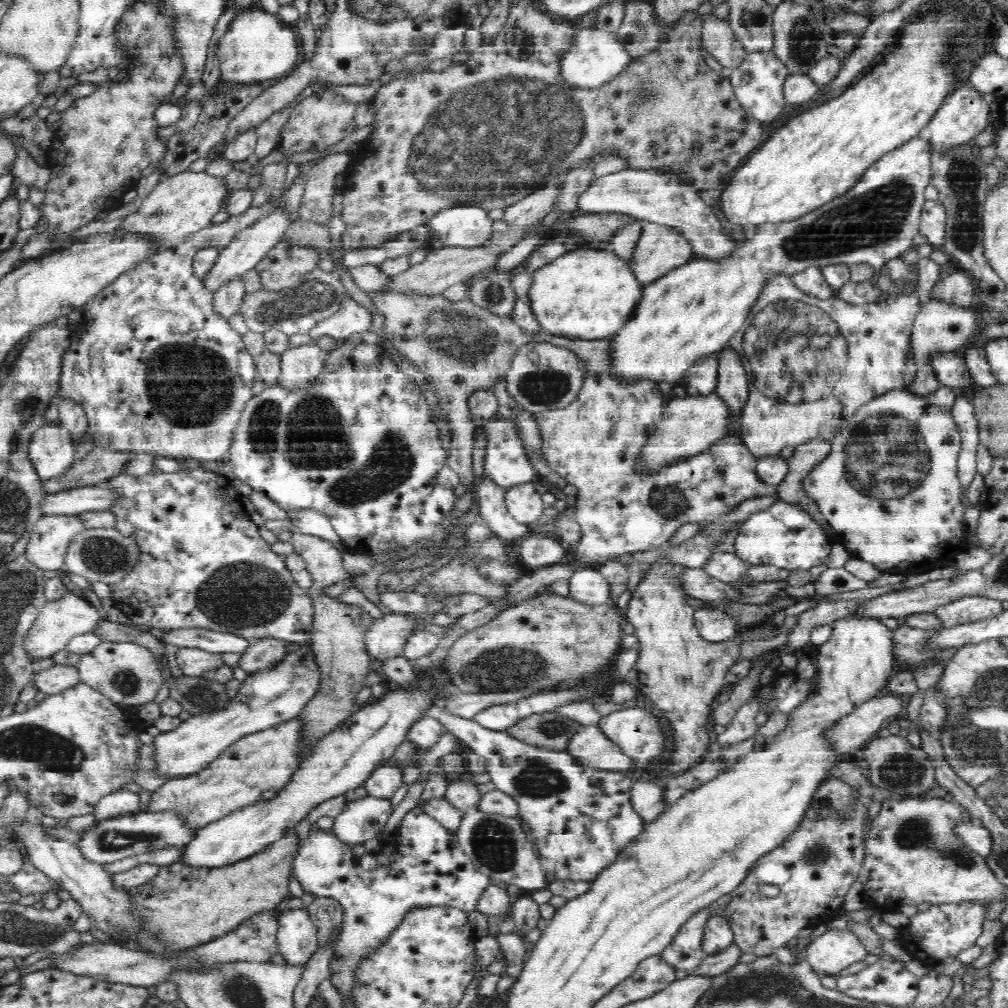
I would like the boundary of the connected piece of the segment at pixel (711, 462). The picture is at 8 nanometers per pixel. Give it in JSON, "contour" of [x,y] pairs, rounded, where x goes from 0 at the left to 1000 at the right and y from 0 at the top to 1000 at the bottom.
{"contour":[[[590,372],[579,374],[577,383],[575,383],[575,389],[573,389],[571,397],[567,401],[556,407],[540,408],[530,413],[534,425],[534,432],[536,432],[537,450],[539,450],[543,460],[548,464],[550,470],[554,470],[556,474],[562,476],[563,480],[567,480],[567,482],[571,482],[573,485],[571,493],[573,494],[574,504],[569,515],[577,524],[577,527],[579,527],[579,532],[577,532],[575,540],[566,546],[568,550],[565,553],[565,565],[568,565],[568,569],[573,569],[575,565],[594,566],[603,558],[617,559],[619,554],[629,552],[629,550],[649,548],[649,546],[659,543],[663,536],[679,520],[692,519],[696,526],[706,515],[722,509],[722,506],[728,506],[735,498],[741,497],[742,495],[765,493],[774,496],[772,494],[771,483],[760,482],[758,479],[752,477],[750,467],[748,467],[751,456],[742,449],[740,441],[732,441],[730,438],[719,437],[719,435],[713,437],[708,444],[696,452],[687,453],[686,456],[679,457],[677,460],[667,461],[666,464],[659,465],[654,472],[633,473],[632,470],[631,472],[627,472],[627,458],[629,458],[635,446],[639,444],[640,438],[643,438],[643,434],[648,427],[647,415],[653,415],[655,407],[657,407],[657,395],[653,393],[653,399],[651,399],[651,393],[647,393],[647,381],[633,381],[629,385],[621,386],[615,385],[615,382],[608,381],[607,377],[604,377],[604,373],[595,374]]]}

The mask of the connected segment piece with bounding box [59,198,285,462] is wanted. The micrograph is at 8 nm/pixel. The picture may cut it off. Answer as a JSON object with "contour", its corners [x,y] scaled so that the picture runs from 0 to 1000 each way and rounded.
{"contour":[[[279,196],[273,199],[267,198],[258,204],[250,205],[239,215],[229,216],[217,223],[208,222],[206,226],[197,228],[192,234],[187,235],[185,240],[181,240],[174,247],[151,251],[147,256],[139,258],[129,268],[122,270],[111,282],[104,284],[93,296],[87,299],[86,303],[82,304],[86,321],[81,323],[79,335],[71,338],[68,350],[64,351],[59,394],[72,395],[83,404],[86,410],[86,418],[89,421],[85,429],[87,429],[93,442],[106,442],[111,446],[119,447],[132,446],[133,449],[137,450],[157,450],[161,453],[170,453],[180,457],[189,454],[200,458],[220,457],[225,453],[230,436],[233,433],[233,425],[237,422],[242,404],[252,395],[250,383],[252,383],[252,375],[255,373],[254,362],[251,353],[244,347],[239,332],[234,330],[224,317],[217,315],[212,311],[210,291],[206,291],[202,287],[200,277],[192,272],[190,256],[194,252],[194,248],[198,248],[198,245],[206,241],[210,241],[218,247],[223,245],[236,232],[249,224],[258,222],[258,220],[269,215],[270,211],[280,209],[282,205],[282,198]]]}

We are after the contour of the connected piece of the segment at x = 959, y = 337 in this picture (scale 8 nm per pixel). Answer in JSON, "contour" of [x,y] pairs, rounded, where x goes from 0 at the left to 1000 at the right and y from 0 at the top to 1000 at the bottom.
{"contour":[[[931,299],[919,301],[908,315],[908,321],[904,329],[905,361],[909,366],[924,361],[932,351],[942,348],[950,349],[974,325],[967,315],[969,312],[962,306],[942,305]]]}

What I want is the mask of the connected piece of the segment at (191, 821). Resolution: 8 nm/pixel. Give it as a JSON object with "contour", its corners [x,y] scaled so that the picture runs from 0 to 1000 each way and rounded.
{"contour":[[[294,712],[240,731],[204,763],[188,771],[165,775],[151,786],[143,807],[175,811],[187,825],[194,825],[227,808],[259,796],[260,786],[284,781],[294,766],[296,718]]]}

